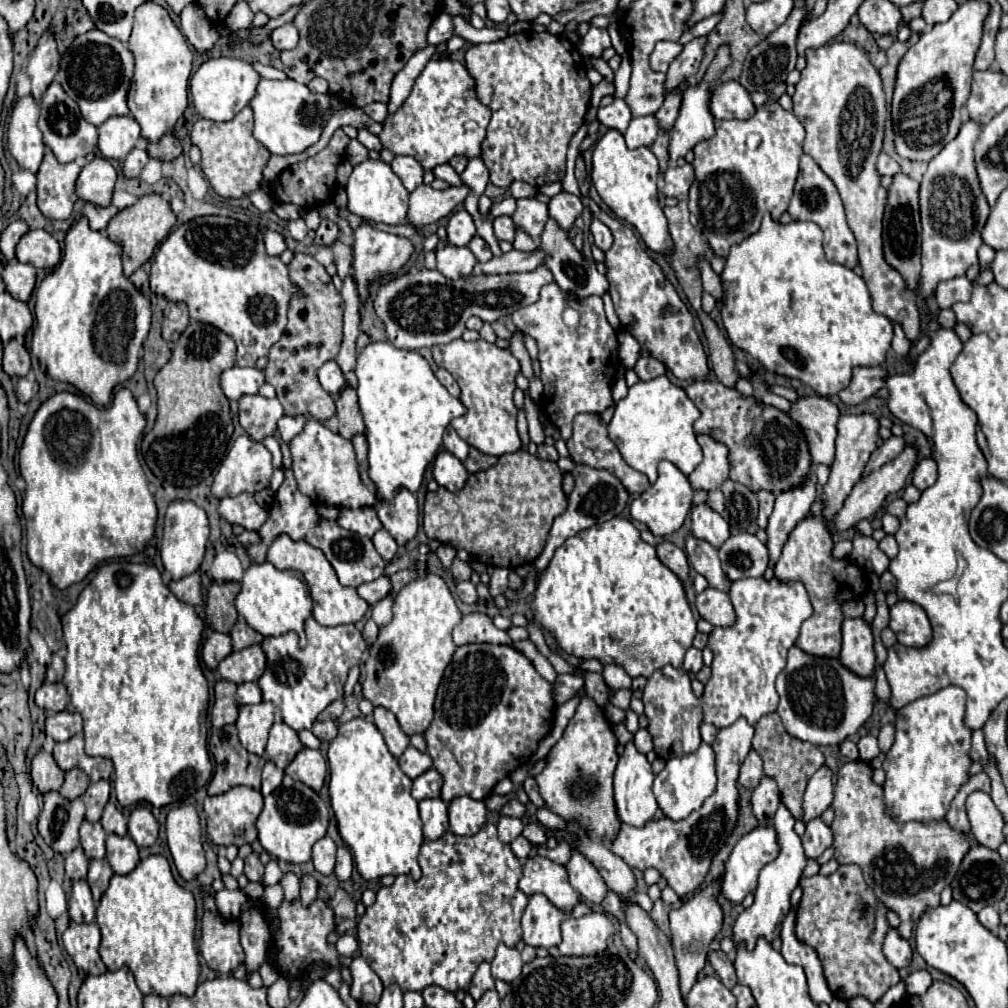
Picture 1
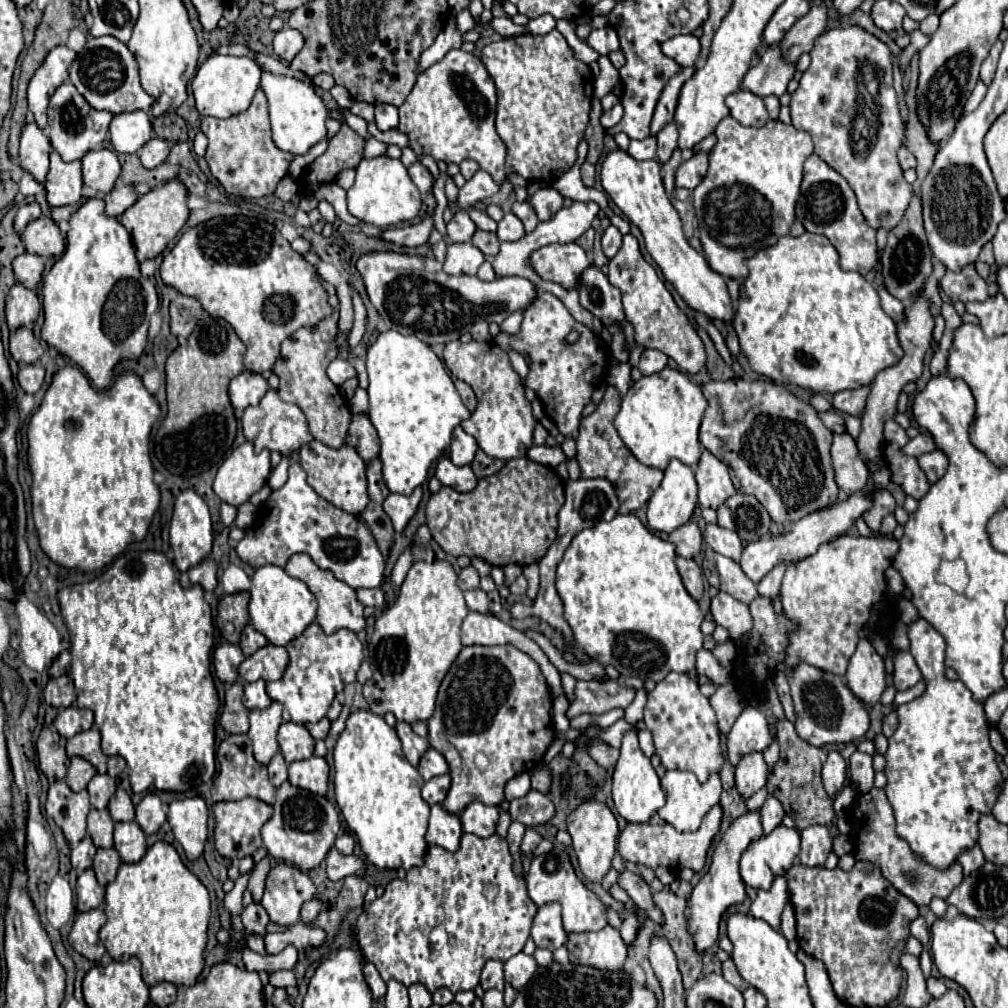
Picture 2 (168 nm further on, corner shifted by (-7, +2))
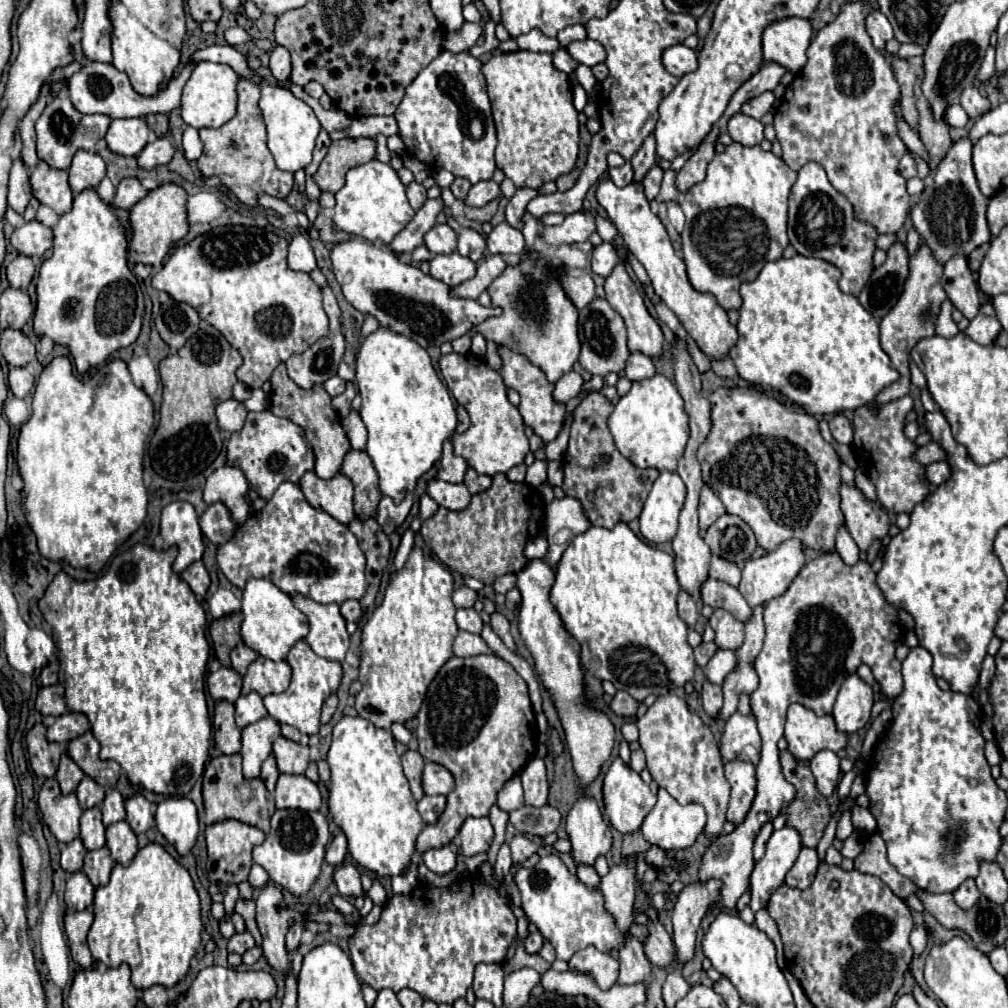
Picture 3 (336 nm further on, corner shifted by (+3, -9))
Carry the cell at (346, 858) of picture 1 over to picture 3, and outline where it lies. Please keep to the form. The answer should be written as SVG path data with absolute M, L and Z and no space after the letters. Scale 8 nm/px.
M337 834L337 836L331 840L331 844L329 844L329 850L327 850L327 854L325 854L325 860L327 860L329 864L339 866L339 864L343 862L345 854L347 854L345 834Z

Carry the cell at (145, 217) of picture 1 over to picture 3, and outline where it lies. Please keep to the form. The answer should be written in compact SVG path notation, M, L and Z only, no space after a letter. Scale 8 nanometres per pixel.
M161 184L159 188L151 190L143 200L139 200L131 208L131 228L133 236L129 242L129 258L133 262L149 264L159 268L163 264L163 258L169 254L171 244L175 246L179 240L183 240L189 232L189 222L187 222L187 192L177 186L177 184Z

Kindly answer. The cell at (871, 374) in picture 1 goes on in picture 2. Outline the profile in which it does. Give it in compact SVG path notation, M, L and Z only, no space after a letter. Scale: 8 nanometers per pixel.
M863 385L859 389L849 389L849 391L839 391L833 395L833 405L845 413L851 415L861 415L865 409L865 401L869 395L869 385Z

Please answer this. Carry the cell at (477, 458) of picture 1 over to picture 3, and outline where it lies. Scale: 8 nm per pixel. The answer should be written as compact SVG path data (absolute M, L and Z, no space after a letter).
M469 468L467 474L465 474L463 484L467 486L467 490L469 490L471 494L479 494L479 492L485 492L485 490L491 486L491 476L481 476L481 474L477 474L473 468Z

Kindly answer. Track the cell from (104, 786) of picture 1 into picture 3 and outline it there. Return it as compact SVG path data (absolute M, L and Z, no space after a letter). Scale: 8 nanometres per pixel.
M85 776L85 778L79 782L75 794L77 794L77 798L79 798L81 808L87 810L87 808L93 808L93 806L97 806L97 804L103 802L103 798L105 798L105 788L99 786L95 780L91 780L89 776Z

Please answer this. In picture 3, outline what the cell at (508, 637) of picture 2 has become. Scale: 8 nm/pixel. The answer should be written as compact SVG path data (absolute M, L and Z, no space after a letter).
M459 630L455 644L453 644L453 654L461 656L461 658L469 658L469 656L479 656L479 654L491 654L489 646L483 642L481 636Z

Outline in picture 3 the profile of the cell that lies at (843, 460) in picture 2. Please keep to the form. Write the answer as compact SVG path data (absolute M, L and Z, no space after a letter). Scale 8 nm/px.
M841 484L841 510L847 520L847 530L857 542L859 550L867 552L867 548L887 536L889 516L879 502L867 500L859 488L849 488Z

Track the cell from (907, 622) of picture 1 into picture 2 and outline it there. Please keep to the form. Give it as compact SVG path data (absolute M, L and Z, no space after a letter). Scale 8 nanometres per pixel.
M923 617L913 621L909 627L911 655L915 657L923 679L927 681L927 689L921 697L911 703L899 705L899 727L889 739L889 749L885 753L887 767L887 799L893 807L897 821L897 835L903 837L911 849L921 855L923 861L945 869L957 861L961 851L969 849L977 841L977 823L983 813L991 813L991 807L999 795L1001 773L995 763L995 751L989 745L989 723L985 721L983 705L973 701L971 691L961 681L947 681L943 677L945 665L945 639L933 625L929 625Z

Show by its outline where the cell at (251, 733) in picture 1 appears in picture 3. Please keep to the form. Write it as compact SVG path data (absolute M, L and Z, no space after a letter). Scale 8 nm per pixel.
M263 718L247 728L243 728L243 776L247 780L259 778L263 760L271 754L273 740L279 738L279 724L273 718Z

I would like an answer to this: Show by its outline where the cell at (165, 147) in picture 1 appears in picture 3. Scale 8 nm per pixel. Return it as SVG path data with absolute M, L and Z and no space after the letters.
M151 114L145 118L149 128L157 134L157 136L167 136L169 132L169 120L167 120L167 114Z

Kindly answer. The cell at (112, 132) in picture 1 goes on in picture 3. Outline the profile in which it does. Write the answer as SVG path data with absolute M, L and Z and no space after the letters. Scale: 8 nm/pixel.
M145 118L113 120L107 130L107 146L121 156L137 156L149 140L149 126Z

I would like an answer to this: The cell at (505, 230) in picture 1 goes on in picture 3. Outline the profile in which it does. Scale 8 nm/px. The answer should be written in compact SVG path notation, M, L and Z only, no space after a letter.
M501 222L487 236L487 250L491 254L521 254L525 250L525 240L521 230Z

